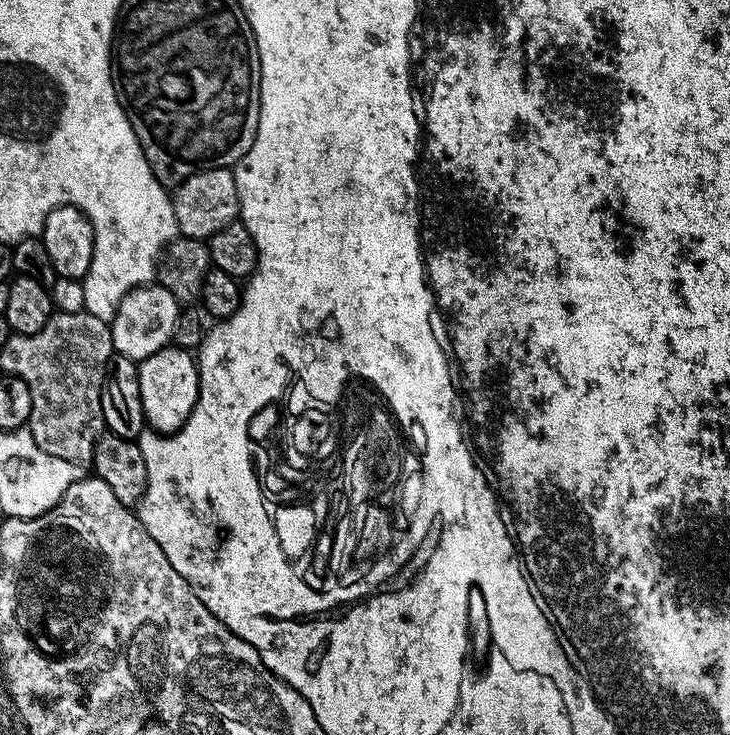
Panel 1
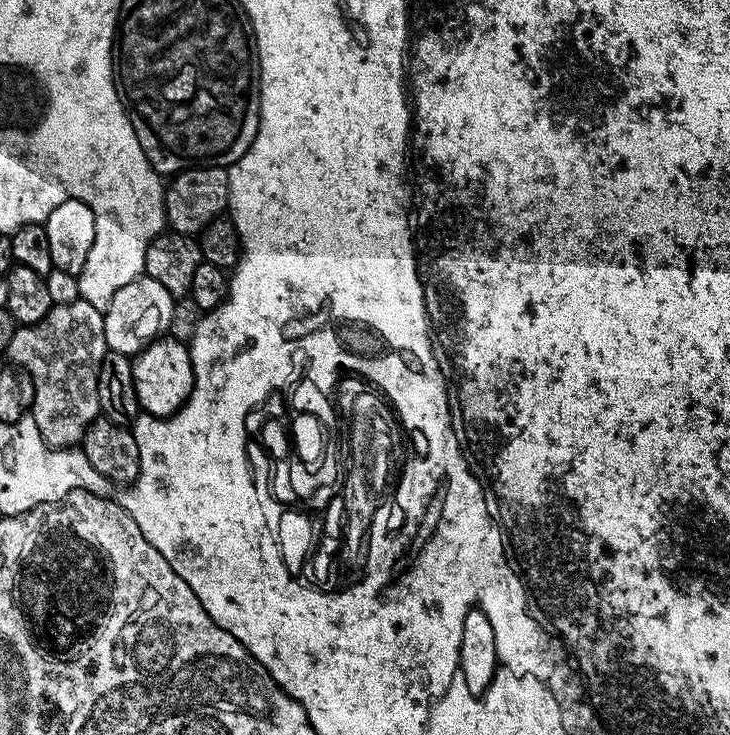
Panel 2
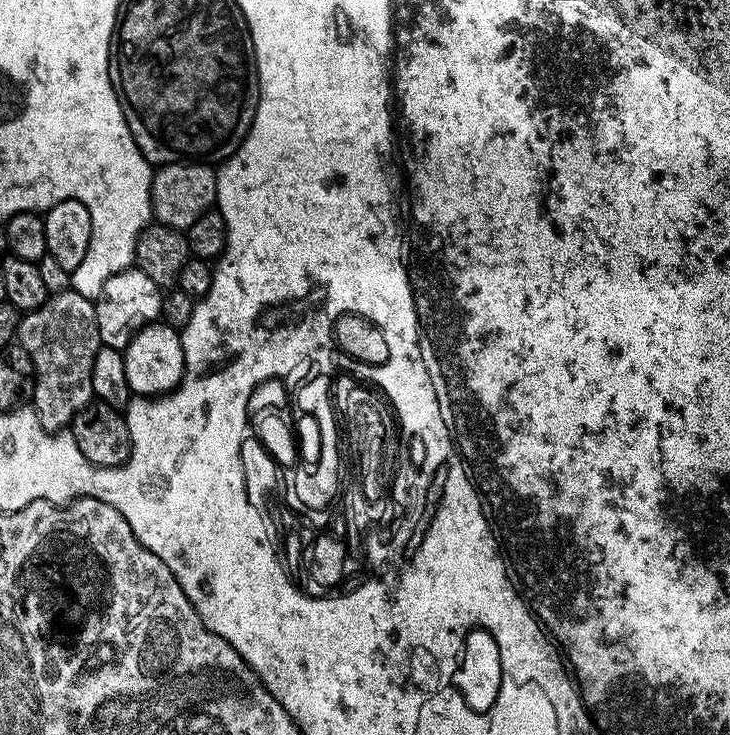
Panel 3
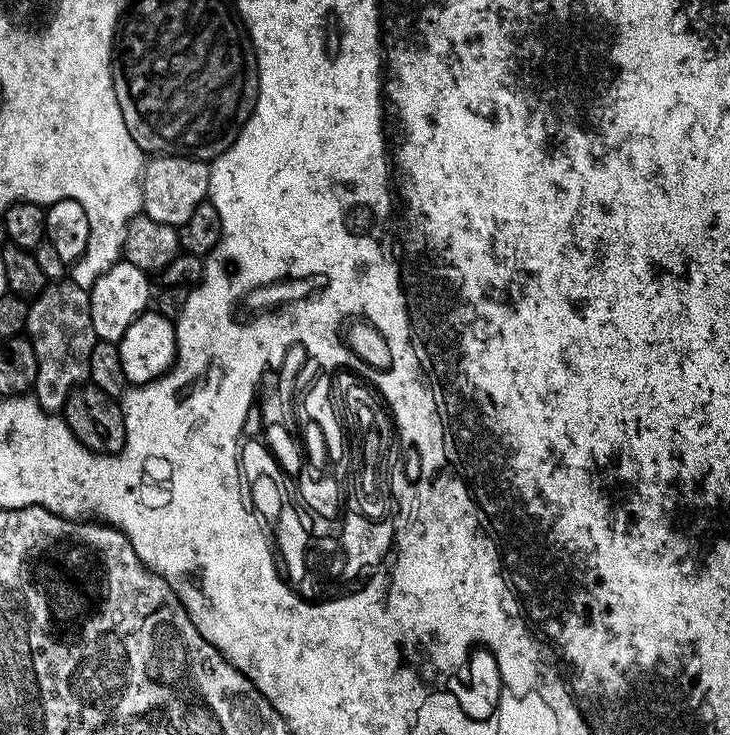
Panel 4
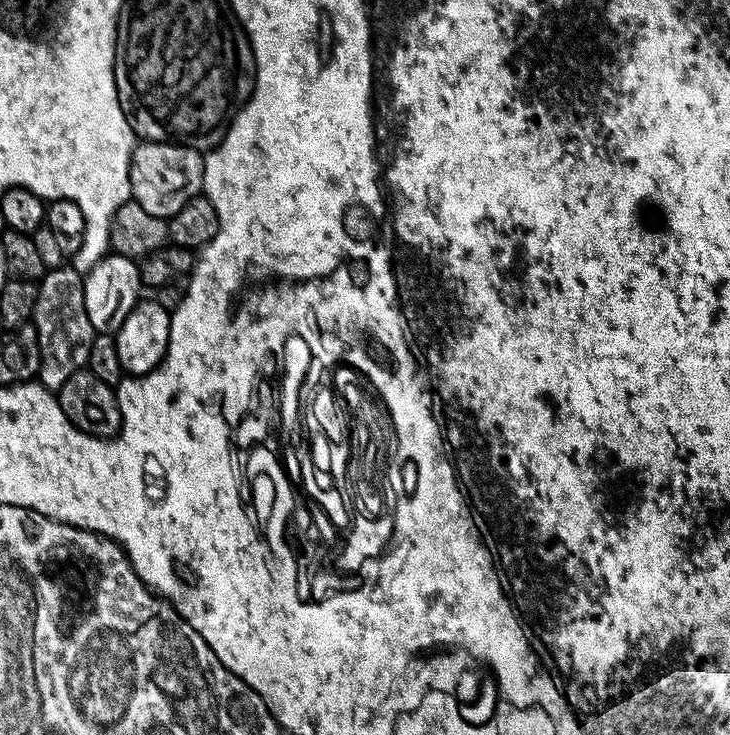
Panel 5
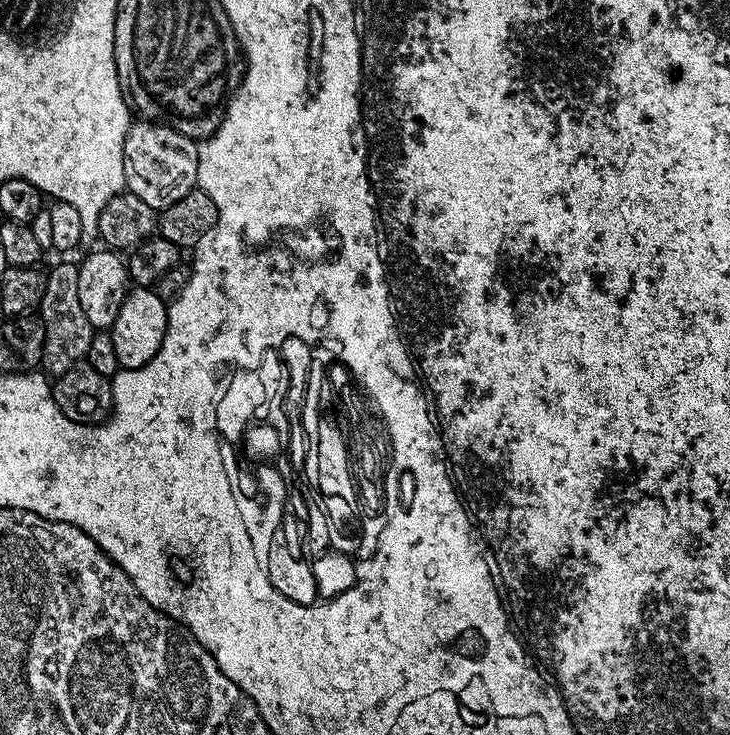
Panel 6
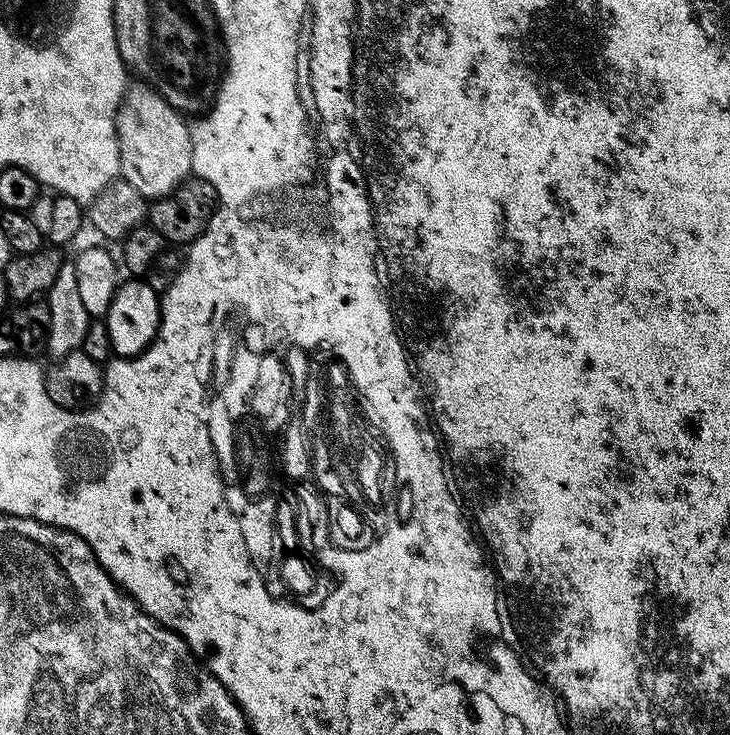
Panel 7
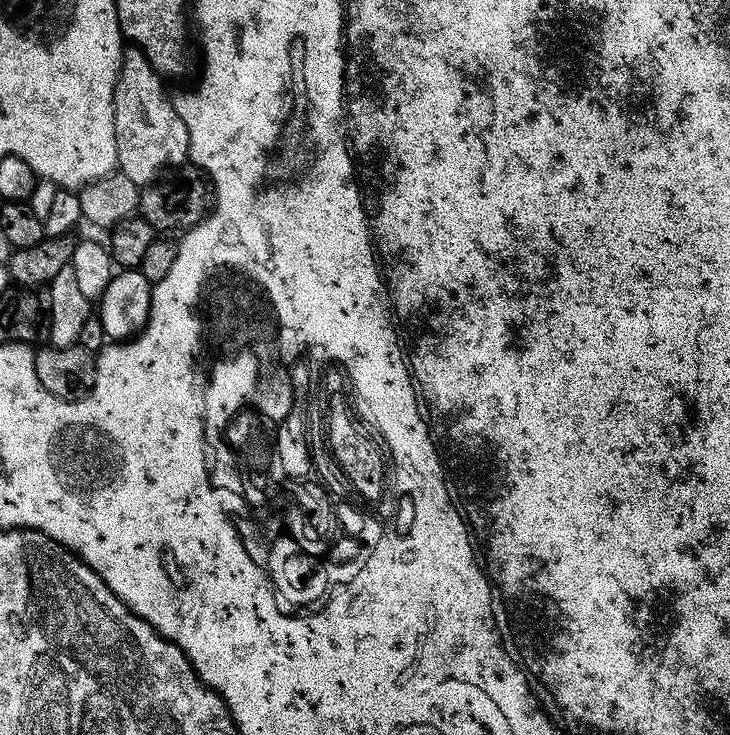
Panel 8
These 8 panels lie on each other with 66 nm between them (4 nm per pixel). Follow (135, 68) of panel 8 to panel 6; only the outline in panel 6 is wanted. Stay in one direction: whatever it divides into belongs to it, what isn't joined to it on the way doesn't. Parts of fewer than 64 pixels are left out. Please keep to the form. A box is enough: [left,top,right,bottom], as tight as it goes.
[124,118,198,210]

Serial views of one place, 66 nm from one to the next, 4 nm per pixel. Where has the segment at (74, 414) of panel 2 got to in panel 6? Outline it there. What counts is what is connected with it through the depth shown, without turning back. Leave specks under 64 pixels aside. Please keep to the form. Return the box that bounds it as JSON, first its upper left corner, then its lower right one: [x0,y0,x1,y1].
[38,264,94,377]

